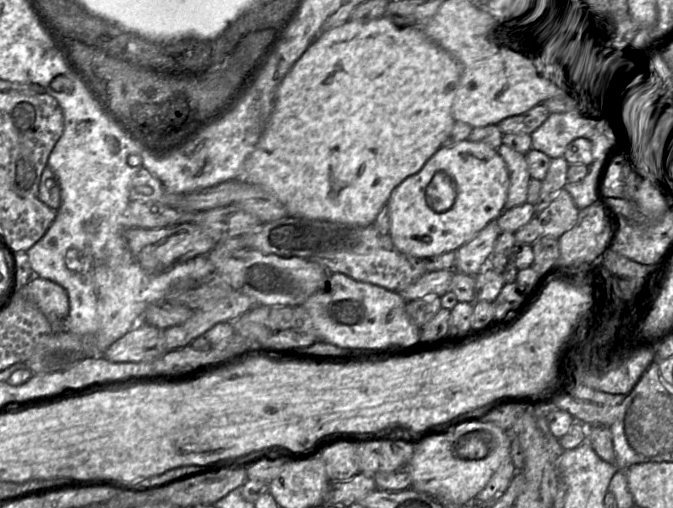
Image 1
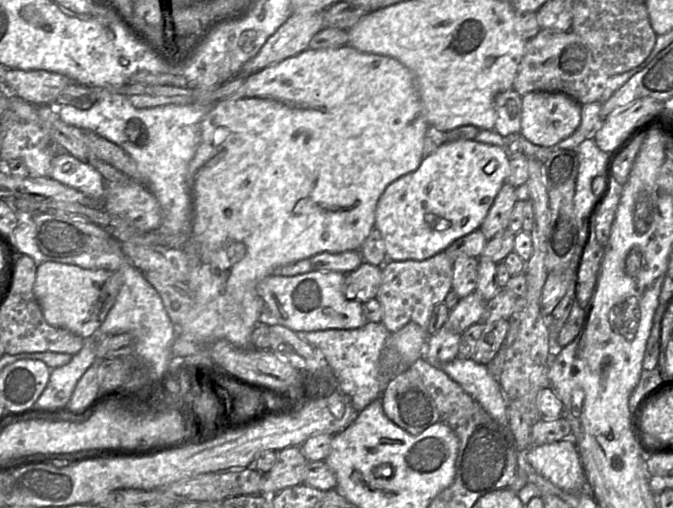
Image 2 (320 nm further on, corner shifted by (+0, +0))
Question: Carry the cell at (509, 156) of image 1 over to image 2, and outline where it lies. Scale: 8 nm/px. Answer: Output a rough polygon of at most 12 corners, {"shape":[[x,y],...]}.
{"shape":[[506,182],[479,228],[488,241],[508,228],[517,201]]}

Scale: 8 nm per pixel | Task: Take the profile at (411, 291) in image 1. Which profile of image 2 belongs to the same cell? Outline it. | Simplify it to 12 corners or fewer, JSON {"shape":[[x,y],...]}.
{"shape":[[363,261],[346,274],[344,293],[360,303],[376,298],[382,268]]}

